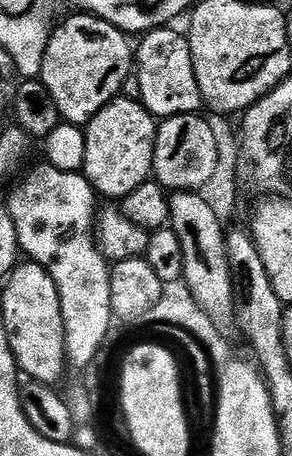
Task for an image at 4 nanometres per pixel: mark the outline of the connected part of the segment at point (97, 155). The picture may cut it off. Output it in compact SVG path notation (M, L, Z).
M139 100L110 102L84 129L86 159L82 173L97 194L122 199L142 182L153 176L154 147L156 146L157 118Z

